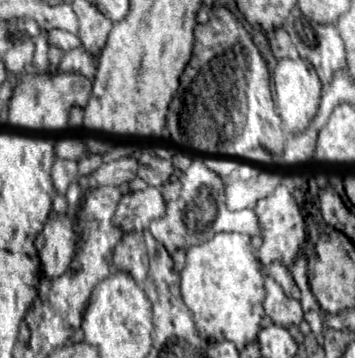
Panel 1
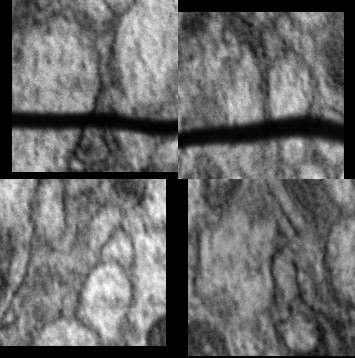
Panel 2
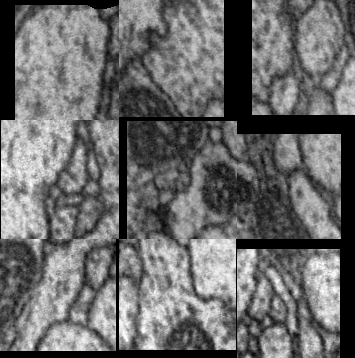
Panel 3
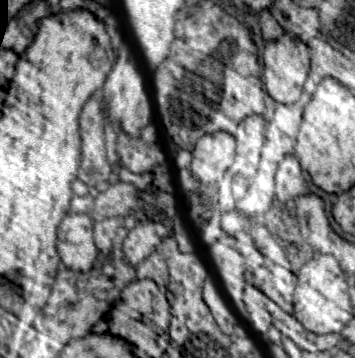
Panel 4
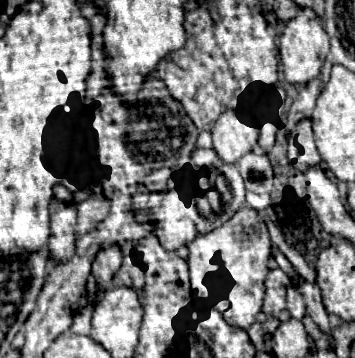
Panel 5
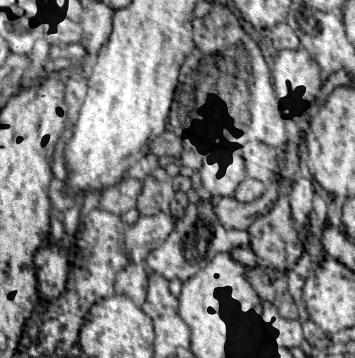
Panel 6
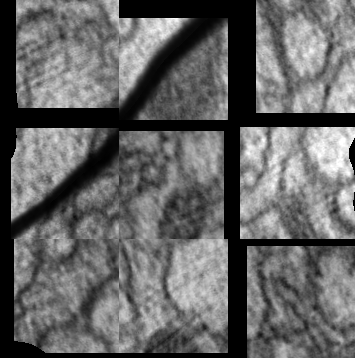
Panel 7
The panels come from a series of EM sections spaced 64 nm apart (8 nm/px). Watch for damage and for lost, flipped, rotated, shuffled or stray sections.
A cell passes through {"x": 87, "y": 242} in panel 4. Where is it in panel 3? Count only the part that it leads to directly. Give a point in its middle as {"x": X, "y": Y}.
{"x": 63, "y": 226}

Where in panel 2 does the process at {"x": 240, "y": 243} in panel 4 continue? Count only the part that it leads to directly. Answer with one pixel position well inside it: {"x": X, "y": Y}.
{"x": 284, "y": 223}

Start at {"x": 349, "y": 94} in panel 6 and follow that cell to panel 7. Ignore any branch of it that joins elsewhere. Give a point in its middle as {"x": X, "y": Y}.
{"x": 344, "y": 134}

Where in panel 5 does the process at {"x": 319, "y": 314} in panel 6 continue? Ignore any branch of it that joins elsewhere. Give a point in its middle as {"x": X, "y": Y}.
{"x": 348, "y": 289}

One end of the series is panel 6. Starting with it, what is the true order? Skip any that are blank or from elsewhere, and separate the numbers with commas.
6, 1, 7, 4, 2, 5, 3

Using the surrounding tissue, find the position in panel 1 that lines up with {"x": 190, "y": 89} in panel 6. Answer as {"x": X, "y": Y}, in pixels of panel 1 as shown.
{"x": 190, "y": 100}

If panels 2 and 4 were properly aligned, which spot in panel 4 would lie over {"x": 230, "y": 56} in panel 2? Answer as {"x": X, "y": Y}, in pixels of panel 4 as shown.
{"x": 228, "y": 36}

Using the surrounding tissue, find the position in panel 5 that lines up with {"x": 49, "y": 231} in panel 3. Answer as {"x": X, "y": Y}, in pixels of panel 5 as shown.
{"x": 49, "y": 230}

